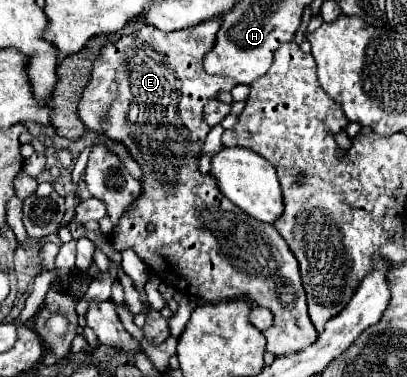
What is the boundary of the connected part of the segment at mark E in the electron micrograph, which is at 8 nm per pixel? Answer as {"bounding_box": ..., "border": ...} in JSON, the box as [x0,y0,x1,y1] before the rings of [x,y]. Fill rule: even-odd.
{"bounding_box":[79,20,317,356],"border":[[[207,20],[207,24],[199,24],[199,28],[163,32],[147,24],[135,34],[121,36],[117,42],[107,44],[95,58],[91,80],[79,102],[79,116],[87,130],[103,132],[109,138],[123,142],[143,170],[143,194],[135,200],[133,210],[121,216],[119,226],[113,230],[113,248],[119,252],[133,248],[149,270],[159,274],[163,282],[171,276],[169,282],[177,290],[197,296],[203,302],[247,298],[269,308],[275,316],[275,324],[263,334],[267,338],[267,352],[279,356],[301,350],[317,340],[317,330],[307,312],[297,260],[287,248],[287,242],[279,236],[279,232],[275,232],[273,224],[263,224],[225,200],[215,180],[201,176],[199,164],[191,164],[191,160],[199,158],[209,132],[209,126],[203,122],[203,106],[207,100],[217,98],[219,90],[229,92],[235,86],[233,80],[211,76],[203,70],[203,56],[211,50],[219,26],[221,20]],[[147,224],[153,224],[155,230],[149,232]]]}

